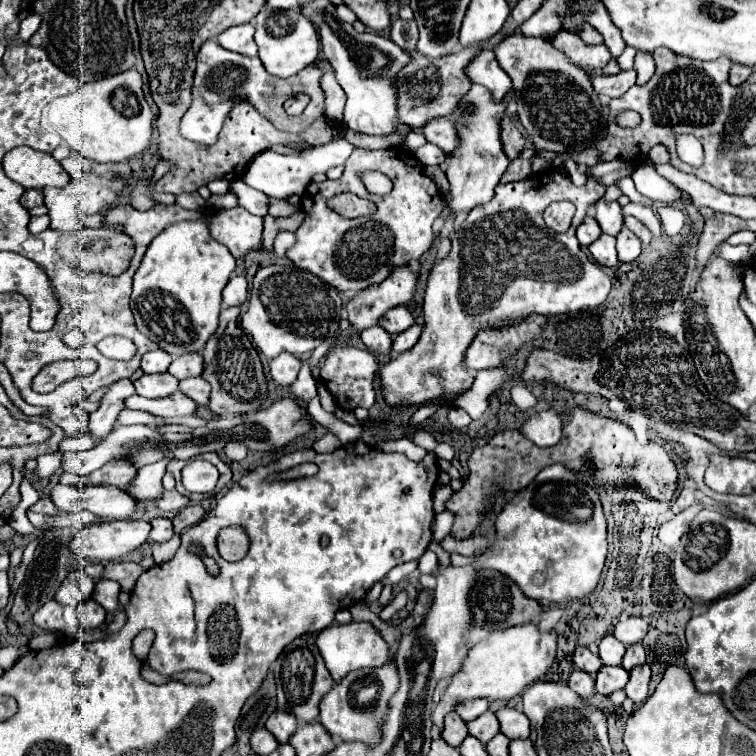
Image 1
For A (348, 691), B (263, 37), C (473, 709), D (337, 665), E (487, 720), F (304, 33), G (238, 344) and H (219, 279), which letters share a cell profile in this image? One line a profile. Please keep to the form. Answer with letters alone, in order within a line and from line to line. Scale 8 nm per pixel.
A
B F
C
D
E
G
H

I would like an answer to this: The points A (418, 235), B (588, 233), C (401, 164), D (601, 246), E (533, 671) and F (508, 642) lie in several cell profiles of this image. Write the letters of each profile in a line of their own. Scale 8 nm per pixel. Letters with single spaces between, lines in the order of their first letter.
A C
B
D
E F

